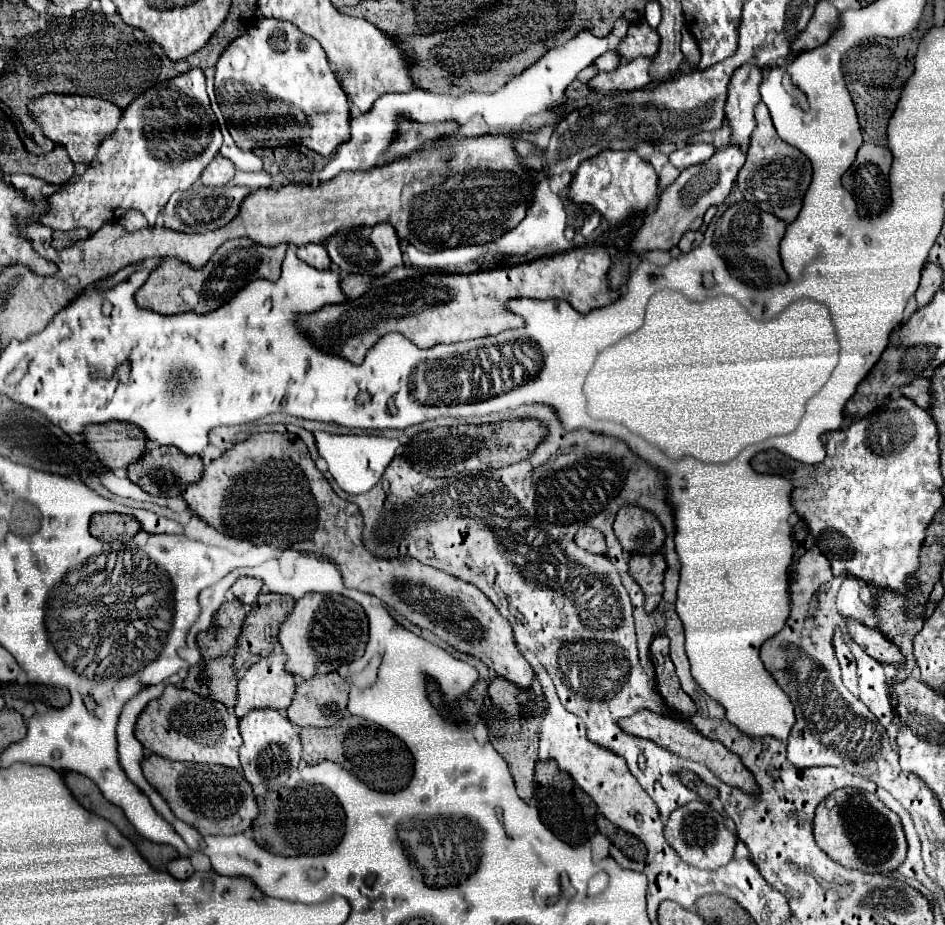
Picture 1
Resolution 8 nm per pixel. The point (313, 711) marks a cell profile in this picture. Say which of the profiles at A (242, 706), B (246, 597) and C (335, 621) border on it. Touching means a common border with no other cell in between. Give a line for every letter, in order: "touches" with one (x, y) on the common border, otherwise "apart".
A: touches (292, 697)
B: apart
C: touches (317, 674)

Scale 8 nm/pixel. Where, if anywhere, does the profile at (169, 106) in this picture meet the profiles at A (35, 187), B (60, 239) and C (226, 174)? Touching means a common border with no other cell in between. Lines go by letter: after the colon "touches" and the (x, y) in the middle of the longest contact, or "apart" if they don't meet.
A: touches (56, 192)
B: touches (72, 229)
C: touches (204, 167)

